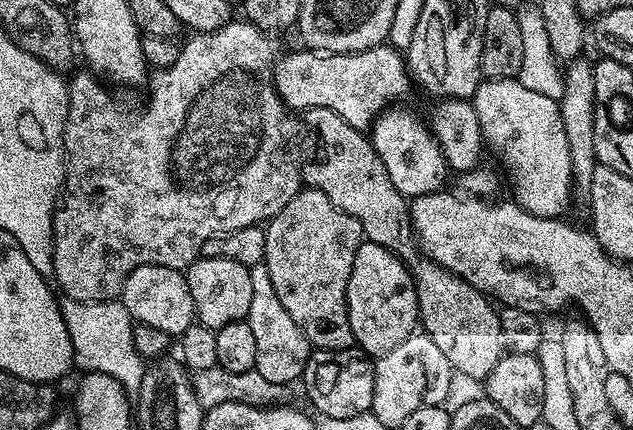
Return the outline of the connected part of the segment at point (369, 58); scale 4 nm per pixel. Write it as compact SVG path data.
M391 45L364 49L356 53L340 53L339 55L327 55L321 51L301 49L302 51L290 51L281 56L274 65L274 88L287 108L294 107L299 113L316 109L332 109L336 117L344 117L348 125L356 130L366 133L373 128L374 120L386 110L387 107L397 104L412 88L412 76L408 70L408 64L403 52Z

